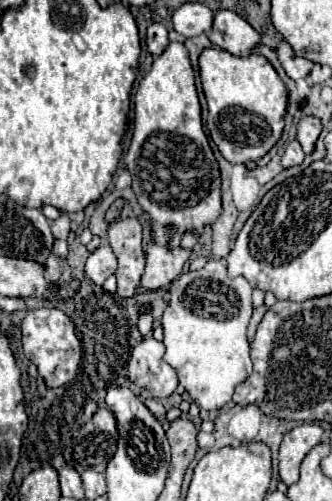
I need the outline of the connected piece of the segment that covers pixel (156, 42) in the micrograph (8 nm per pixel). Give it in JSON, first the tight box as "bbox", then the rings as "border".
{"bbox":[146,24,168,58],"border":[[[152,24],[148,28],[148,36],[146,36],[146,44],[148,44],[148,52],[156,58],[164,52],[164,48],[168,46],[168,30],[162,24]]]}

